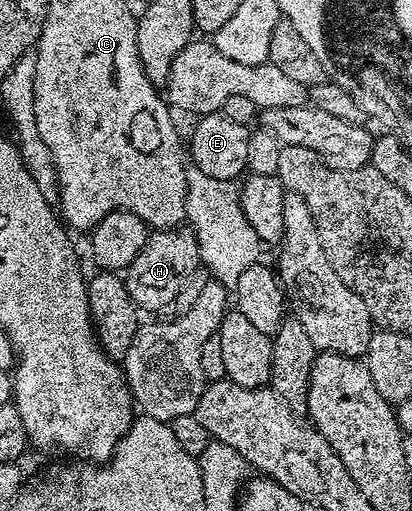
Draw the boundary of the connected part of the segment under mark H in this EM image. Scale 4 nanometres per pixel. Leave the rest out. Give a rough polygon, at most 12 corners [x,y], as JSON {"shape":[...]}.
{"shape":[[190,227],[152,231],[125,270],[136,309],[156,314],[200,268]]}

